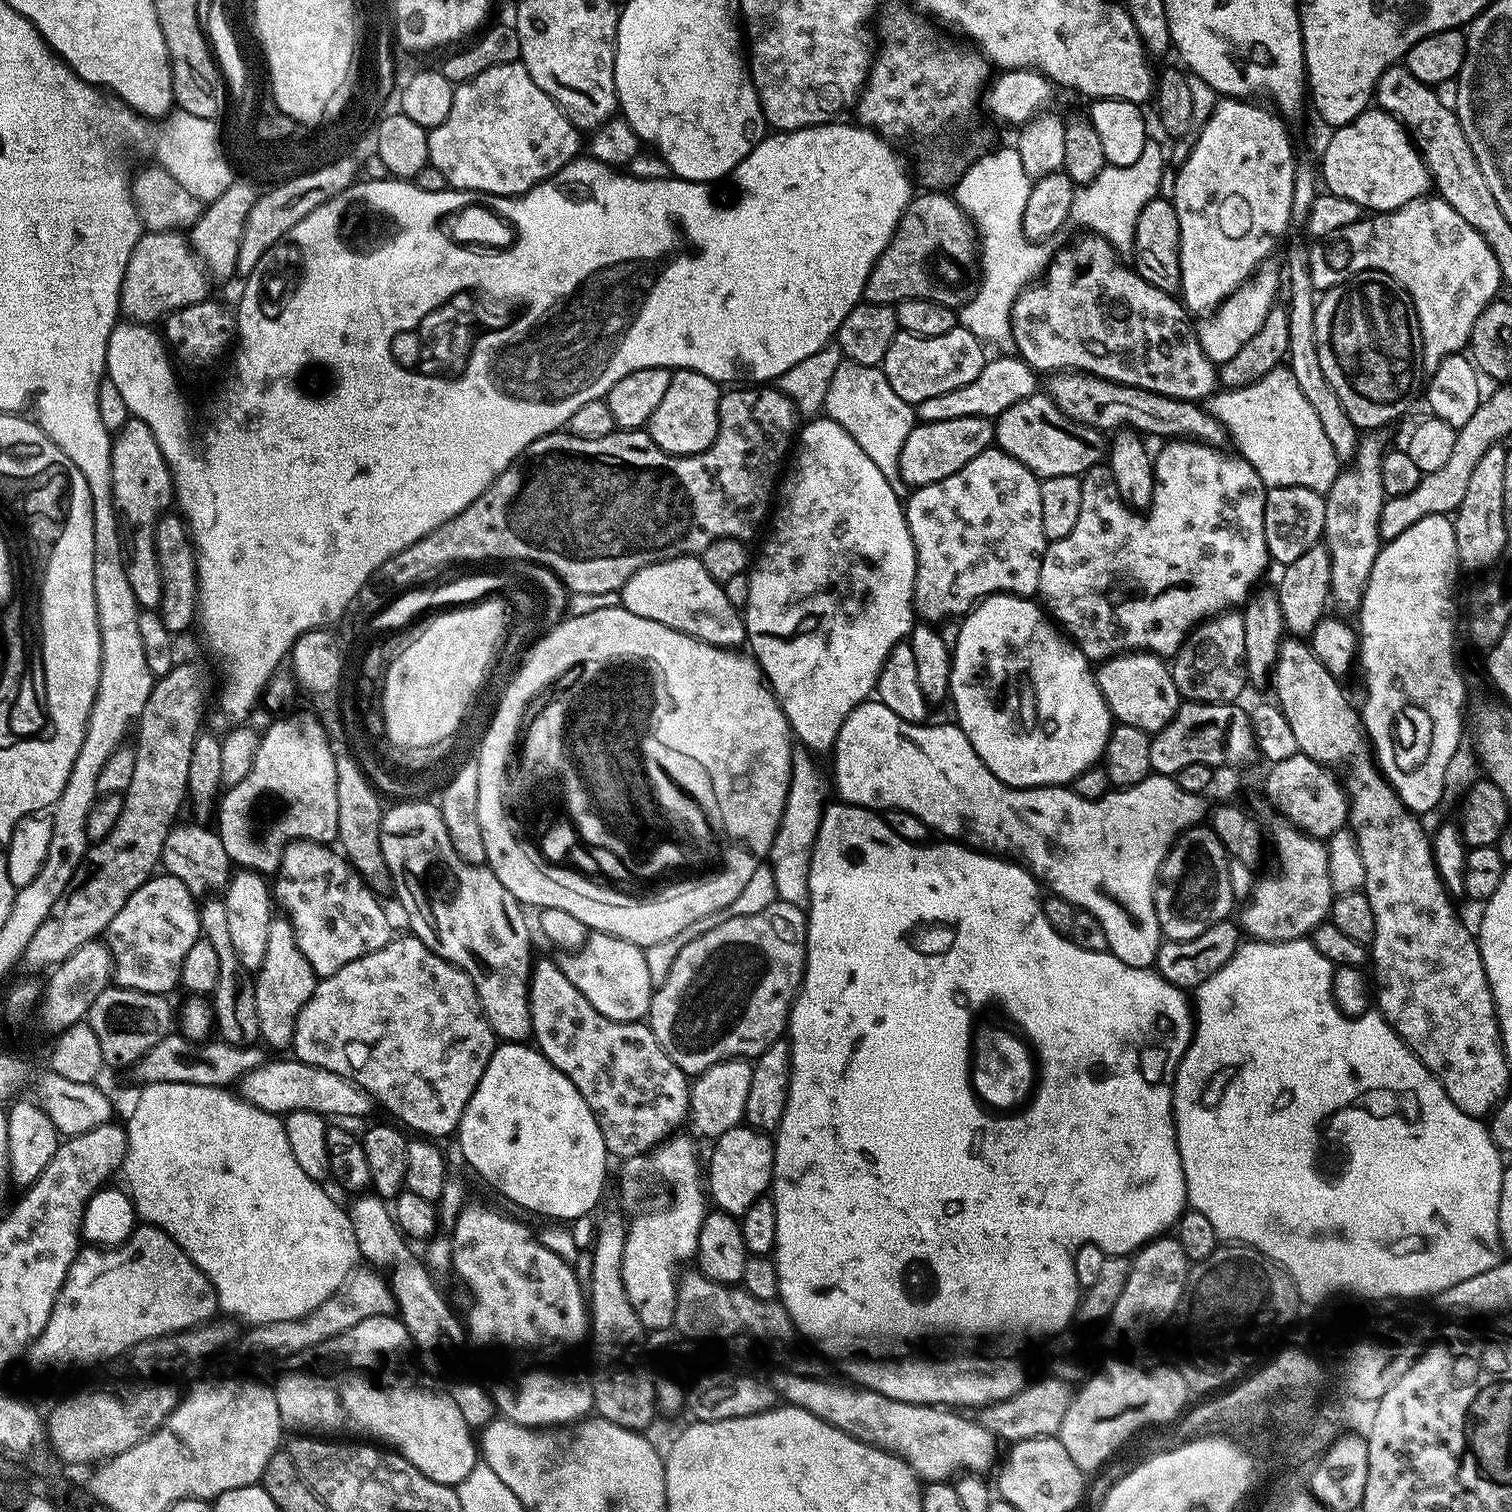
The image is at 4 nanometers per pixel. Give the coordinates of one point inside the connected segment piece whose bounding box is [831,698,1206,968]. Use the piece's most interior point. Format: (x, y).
(1104, 856)

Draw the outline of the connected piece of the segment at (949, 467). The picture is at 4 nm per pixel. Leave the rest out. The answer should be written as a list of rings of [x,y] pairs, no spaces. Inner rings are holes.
[[[986,417],[950,418],[950,422],[920,422],[910,430],[909,437],[902,445],[898,458],[900,476],[910,478],[950,478],[950,474],[958,474],[970,458],[978,458],[987,448],[993,447],[996,439],[996,425]]]

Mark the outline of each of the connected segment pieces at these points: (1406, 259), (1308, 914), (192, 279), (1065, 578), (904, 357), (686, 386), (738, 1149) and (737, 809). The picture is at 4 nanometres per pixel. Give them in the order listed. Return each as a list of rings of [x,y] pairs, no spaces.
[[[1425,194],[1392,212],[1369,217],[1369,220],[1368,217],[1362,218],[1350,226],[1334,230],[1319,242],[1313,243],[1316,245],[1311,245],[1309,268],[1313,286],[1316,290],[1331,288],[1333,284],[1351,281],[1355,272],[1368,272],[1364,274],[1383,274],[1389,281],[1405,288],[1418,318],[1424,372],[1430,374],[1438,370],[1447,356],[1463,353],[1469,347],[1478,314],[1482,314],[1482,310],[1486,310],[1486,306],[1497,299],[1499,292],[1496,291],[1502,288],[1498,258],[1486,238],[1438,194]]]
[[[1295,826],[1285,827],[1276,836],[1276,864],[1280,869],[1269,876],[1260,876],[1252,887],[1250,899],[1243,905],[1240,924],[1252,940],[1302,940],[1311,937],[1312,931],[1329,919],[1332,910],[1334,893],[1328,869],[1327,843]]]
[[[145,231],[126,266],[120,291],[120,311],[129,321],[152,326],[172,312],[209,299],[208,284],[210,277],[187,235],[179,231]]]
[[[1172,438],[1168,444],[1154,456],[1156,469],[1156,485],[1152,495],[1152,503],[1141,514],[1125,504],[1118,494],[1118,486],[1114,486],[1112,471],[1107,466],[1097,466],[1084,473],[1082,477],[1082,510],[1078,514],[1078,523],[1074,530],[1066,534],[1066,538],[1051,541],[1045,547],[1040,571],[1039,599],[1043,607],[1050,613],[1051,619],[1074,641],[1080,653],[1090,662],[1103,662],[1109,657],[1123,653],[1125,650],[1143,650],[1156,653],[1161,658],[1175,656],[1181,644],[1184,643],[1189,632],[1201,622],[1207,621],[1215,612],[1224,612],[1227,608],[1243,605],[1244,601],[1252,595],[1254,589],[1261,583],[1260,575],[1270,567],[1270,557],[1266,542],[1266,530],[1263,528],[1263,515],[1266,509],[1268,488],[1243,456],[1220,452],[1219,447],[1211,444],[1202,444],[1199,440],[1187,438]]]
[[[962,327],[950,329],[937,337],[918,336],[912,332],[897,331],[882,365],[883,372],[895,394],[913,406],[937,394],[950,394],[960,386],[974,382],[986,363],[985,345],[970,330]]]
[[[685,368],[673,371],[672,381],[658,410],[649,418],[646,431],[663,452],[672,456],[693,456],[705,452],[716,440],[720,425],[722,388],[717,381]]]
[[[741,1126],[726,1130],[726,1134],[715,1137],[712,1148],[712,1161],[706,1164],[706,1188],[710,1193],[717,1209],[728,1213],[730,1216],[741,1217],[754,1201],[761,1199],[769,1191],[772,1177],[774,1175],[774,1144],[771,1139],[768,1140],[763,1131],[757,1130],[751,1126]]]
[[[646,620],[646,640],[652,642],[648,652],[656,652],[654,661],[661,670],[659,682],[650,690],[656,699],[656,711],[650,714],[654,729],[666,747],[689,756],[712,779],[712,792],[720,803],[728,836],[735,838],[739,832],[752,832],[752,824],[760,824],[760,820],[780,824],[788,797],[789,775],[776,770],[757,770],[756,762],[774,726],[783,727],[786,721],[779,700],[762,679],[760,665],[751,655],[739,656],[739,651],[718,648],[653,620]]]

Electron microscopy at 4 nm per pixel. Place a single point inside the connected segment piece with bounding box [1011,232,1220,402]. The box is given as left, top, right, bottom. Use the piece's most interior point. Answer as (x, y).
(1089, 313)

